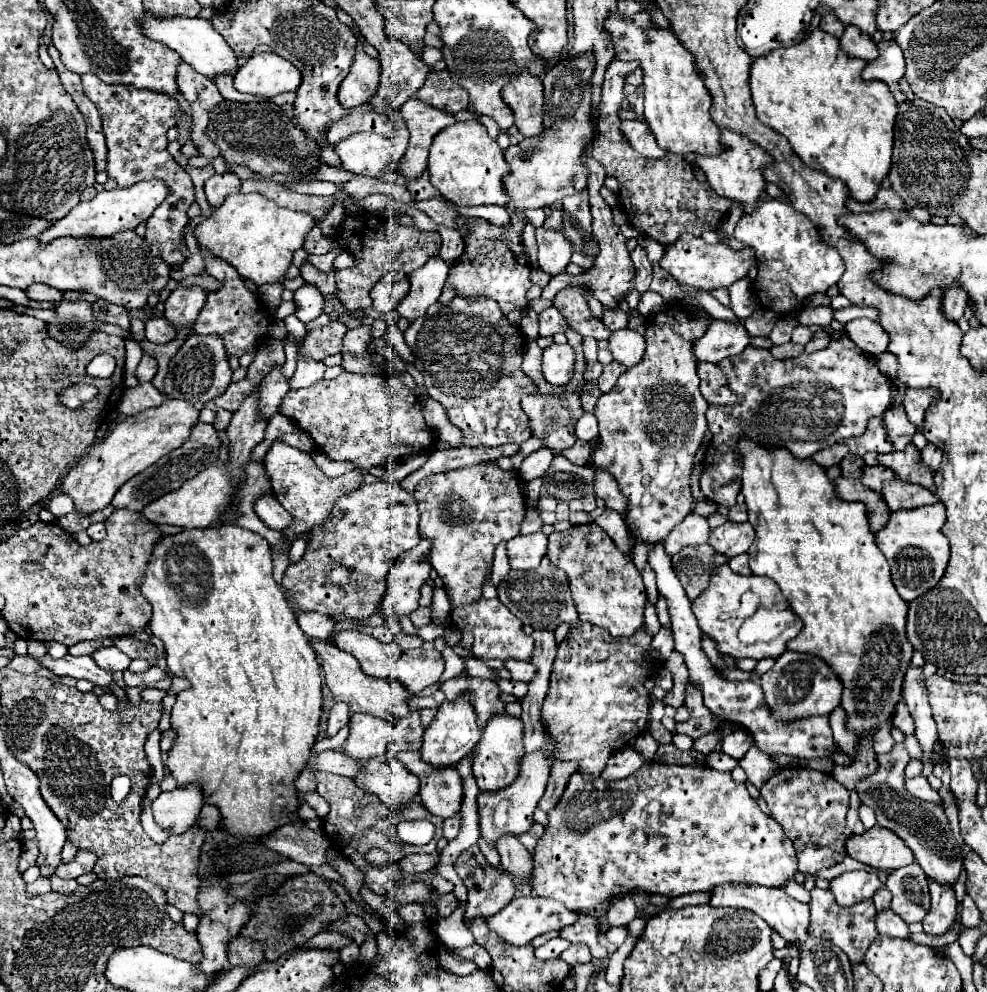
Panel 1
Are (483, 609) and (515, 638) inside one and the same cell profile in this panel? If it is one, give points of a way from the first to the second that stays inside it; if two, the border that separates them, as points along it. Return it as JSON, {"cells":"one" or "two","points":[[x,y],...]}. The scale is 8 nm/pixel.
{"cells":"one","points":[[512,633]]}

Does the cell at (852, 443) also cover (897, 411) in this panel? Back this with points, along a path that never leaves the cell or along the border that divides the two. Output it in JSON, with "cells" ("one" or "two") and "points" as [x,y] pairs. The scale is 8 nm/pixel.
{"cells":"two","points":[[883,416],[883,421],[885,427],[887,428],[889,439],[892,441],[894,451]]}

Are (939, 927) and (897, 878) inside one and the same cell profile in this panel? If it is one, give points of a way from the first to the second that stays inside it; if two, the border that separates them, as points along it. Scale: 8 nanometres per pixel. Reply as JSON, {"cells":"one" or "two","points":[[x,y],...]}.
{"cells":"two","points":[[922,922],[924,921],[926,914],[928,914],[931,908],[931,896],[929,895],[929,885],[927,885],[927,879]]}

